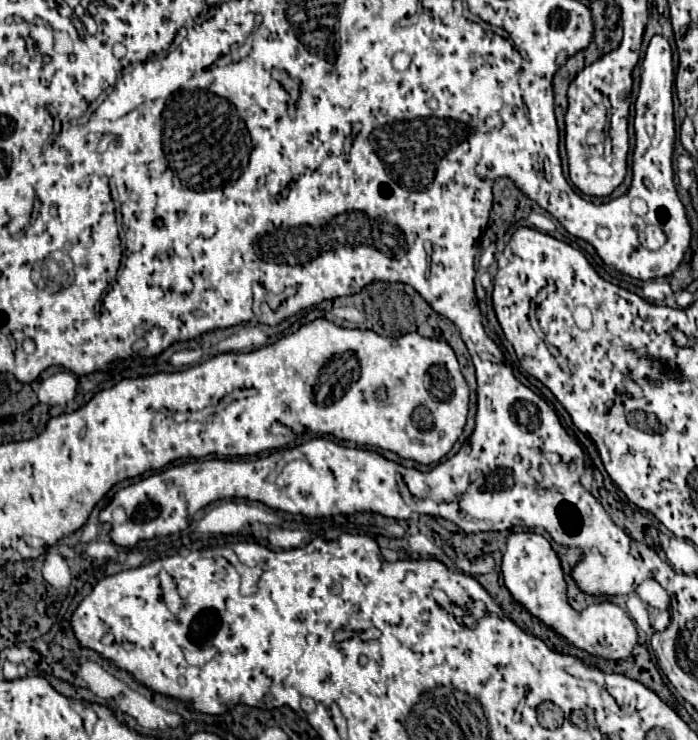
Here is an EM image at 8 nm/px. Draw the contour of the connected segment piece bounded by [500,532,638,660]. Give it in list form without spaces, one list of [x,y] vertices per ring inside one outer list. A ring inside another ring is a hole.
[[[534,532],[512,534],[508,538],[508,546],[502,560],[504,562],[500,568],[504,586],[508,588],[512,598],[548,628],[552,628],[570,646],[608,660],[624,660],[632,654],[638,643],[638,632],[632,618],[620,606],[608,600],[588,606],[586,612],[576,612],[566,600],[566,582],[560,560],[544,536]],[[530,580],[534,582],[532,586]]]

